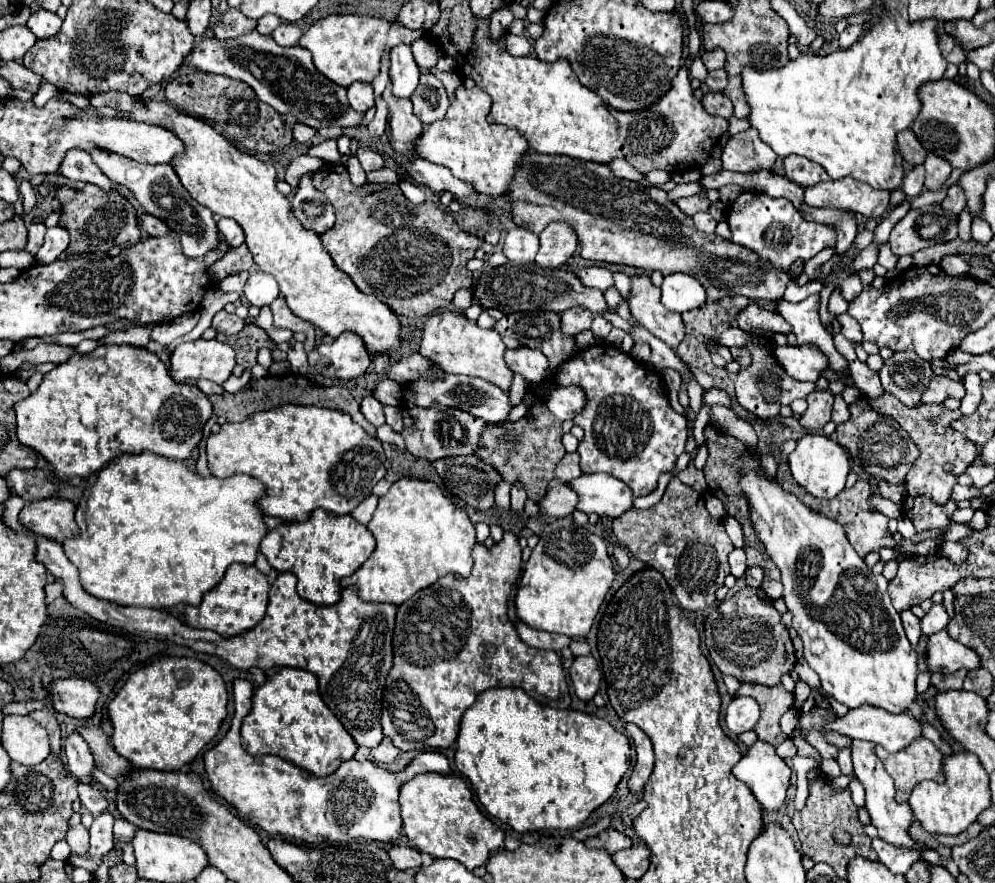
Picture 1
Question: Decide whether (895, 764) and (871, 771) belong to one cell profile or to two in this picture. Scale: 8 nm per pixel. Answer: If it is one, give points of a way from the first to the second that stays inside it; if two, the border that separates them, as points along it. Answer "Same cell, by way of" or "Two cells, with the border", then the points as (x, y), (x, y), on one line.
Two cells, with the border (876, 746), (874, 748), (875, 755), (882, 761), (882, 766), (885, 766), (887, 773), (893, 778), (896, 787), (895, 799), (899, 803), (908, 802)

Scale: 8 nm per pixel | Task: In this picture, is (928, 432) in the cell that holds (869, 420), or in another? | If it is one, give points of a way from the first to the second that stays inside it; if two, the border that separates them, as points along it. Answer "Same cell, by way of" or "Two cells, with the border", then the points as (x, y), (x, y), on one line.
Two cells, with the border (866, 401), (868, 406), (879, 415), (886, 415), (891, 419), (895, 419), (909, 434), (911, 441), (917, 445), (919, 450)

